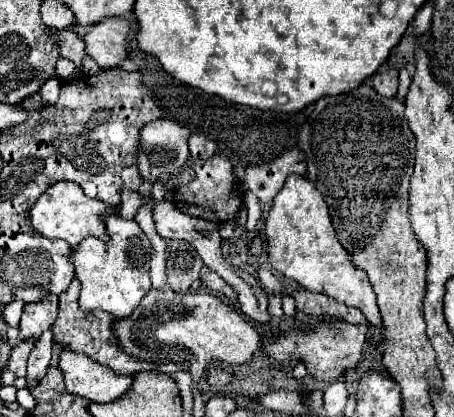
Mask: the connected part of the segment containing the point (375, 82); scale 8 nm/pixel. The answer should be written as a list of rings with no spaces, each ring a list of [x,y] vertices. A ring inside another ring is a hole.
[[[388,68],[382,72],[376,72],[370,80],[370,86],[384,98],[392,98],[398,92],[398,70]]]

